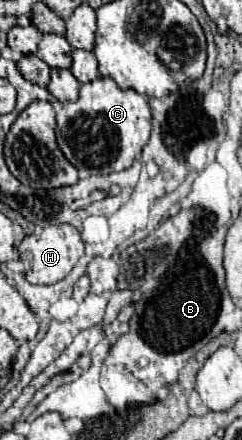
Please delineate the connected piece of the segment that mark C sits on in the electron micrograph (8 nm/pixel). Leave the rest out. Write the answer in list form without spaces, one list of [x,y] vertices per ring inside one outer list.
[[[96,78],[92,82],[80,84],[80,98],[76,102],[64,102],[62,110],[56,114],[56,140],[70,164],[78,170],[88,170],[90,174],[112,174],[132,166],[134,156],[142,152],[150,138],[150,106],[148,98],[134,90],[120,90],[110,78]]]

